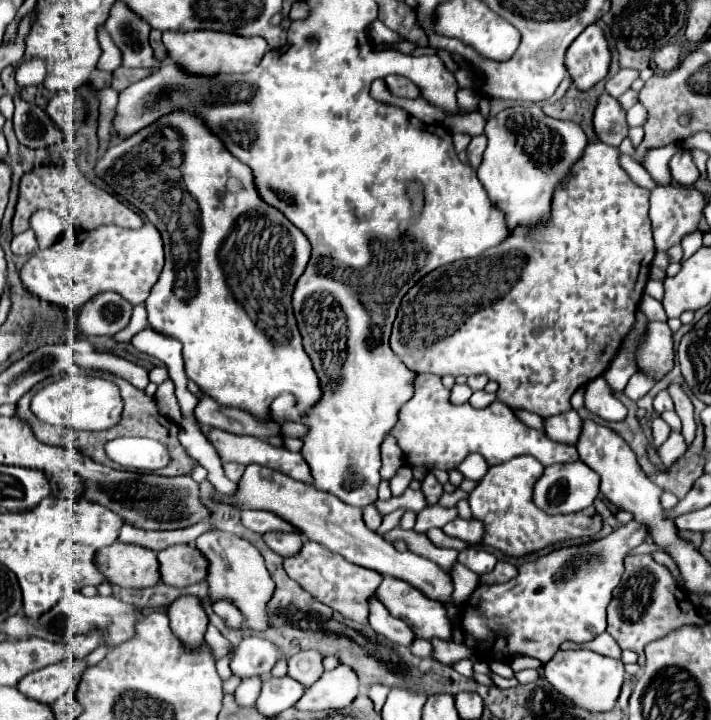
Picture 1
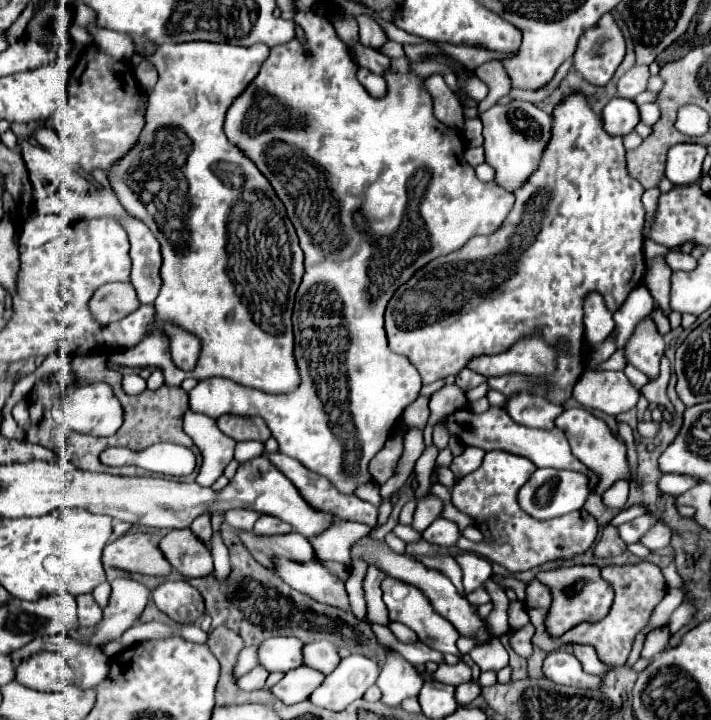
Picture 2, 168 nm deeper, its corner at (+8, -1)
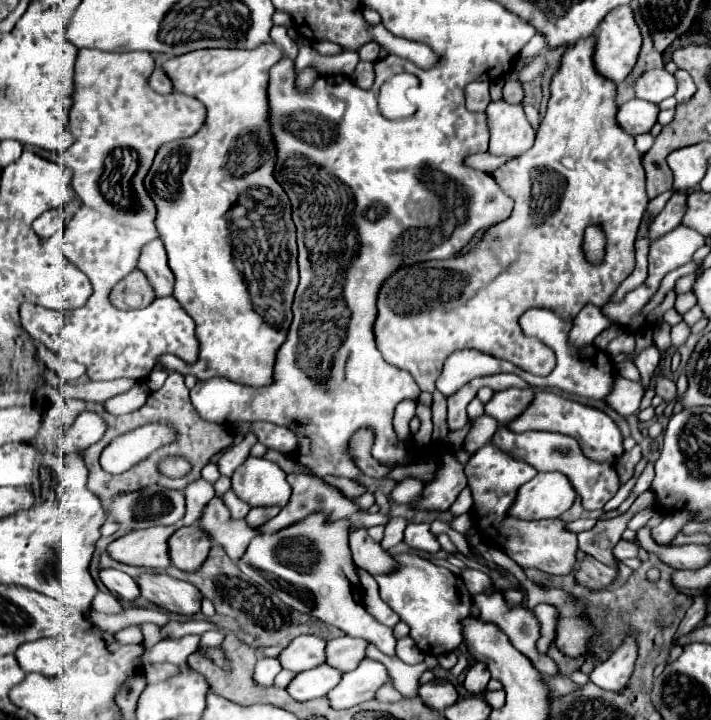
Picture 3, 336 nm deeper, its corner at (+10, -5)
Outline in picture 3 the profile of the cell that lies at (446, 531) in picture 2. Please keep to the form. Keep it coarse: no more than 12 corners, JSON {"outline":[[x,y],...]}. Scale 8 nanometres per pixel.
{"outline":[[408,524],[404,542],[430,554],[440,550],[430,524]]}

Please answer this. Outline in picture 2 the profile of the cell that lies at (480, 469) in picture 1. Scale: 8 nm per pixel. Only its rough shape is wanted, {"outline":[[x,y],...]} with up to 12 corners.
{"outline":[[464,446],[454,456],[450,470],[464,478],[480,466],[486,452],[476,446]]}

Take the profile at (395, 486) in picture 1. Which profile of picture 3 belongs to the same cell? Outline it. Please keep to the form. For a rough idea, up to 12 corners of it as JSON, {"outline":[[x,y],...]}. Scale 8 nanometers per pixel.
{"outline":[[372,642],[366,656],[388,668],[394,688],[404,698],[414,698],[422,673],[438,665],[426,655],[416,666],[382,654]]}

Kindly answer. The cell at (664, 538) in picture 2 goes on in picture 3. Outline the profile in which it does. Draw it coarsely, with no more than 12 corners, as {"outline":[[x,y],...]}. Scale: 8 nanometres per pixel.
{"outline":[[620,540],[614,546],[616,560],[636,558],[638,542]]}

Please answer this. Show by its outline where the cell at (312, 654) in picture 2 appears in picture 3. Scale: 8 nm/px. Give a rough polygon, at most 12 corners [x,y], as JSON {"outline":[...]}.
{"outline":[[366,640],[326,642],[326,664],[350,672],[364,658]]}

